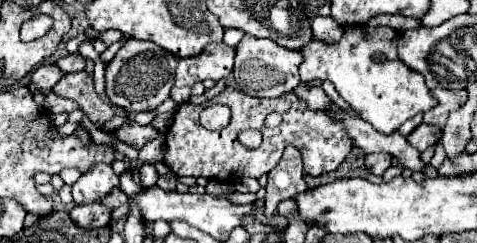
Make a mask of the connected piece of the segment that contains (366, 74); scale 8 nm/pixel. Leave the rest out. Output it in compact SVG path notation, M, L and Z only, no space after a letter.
M346 27L338 43L312 39L302 47L304 61L300 65L302 81L332 81L340 97L380 133L396 131L406 119L424 113L436 105L430 89L420 73L410 71L396 53L398 31L392 27Z

